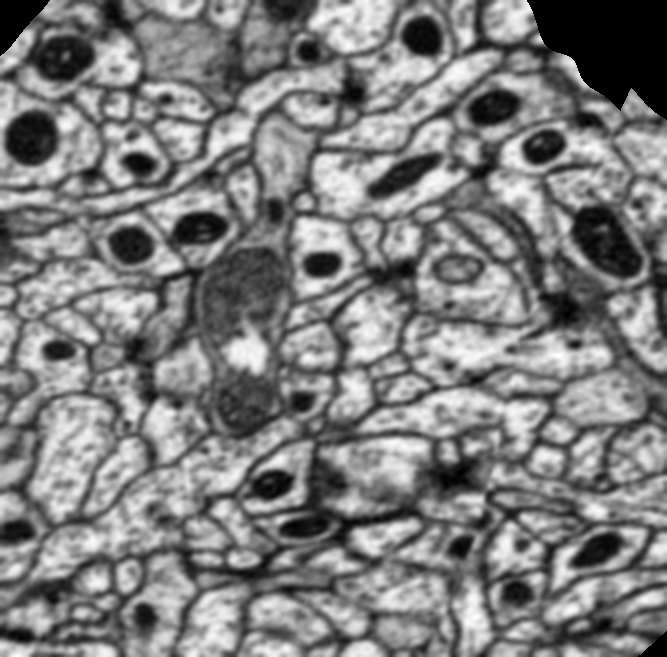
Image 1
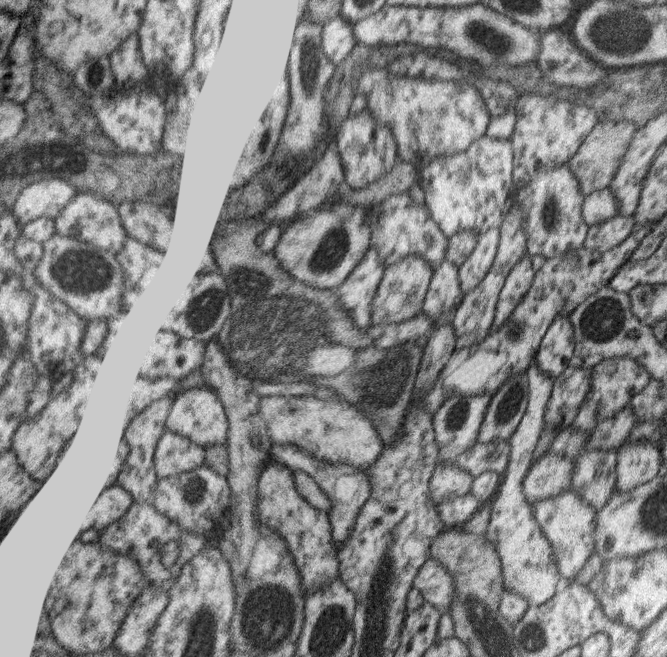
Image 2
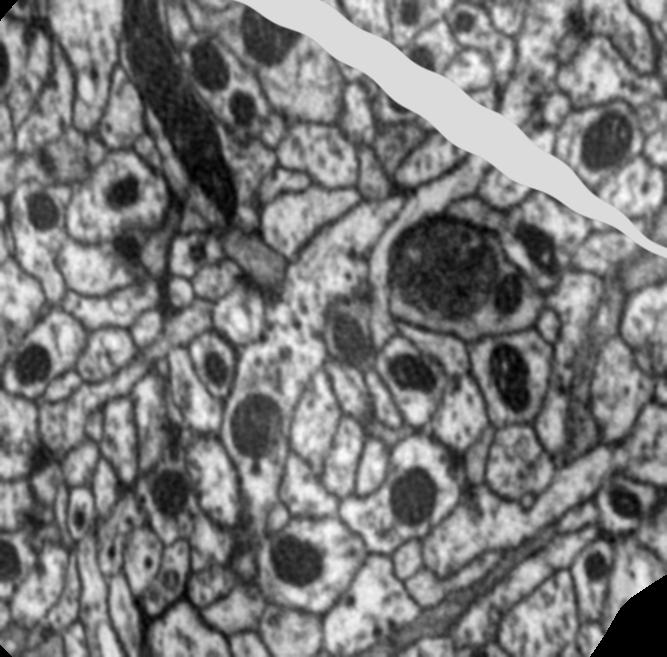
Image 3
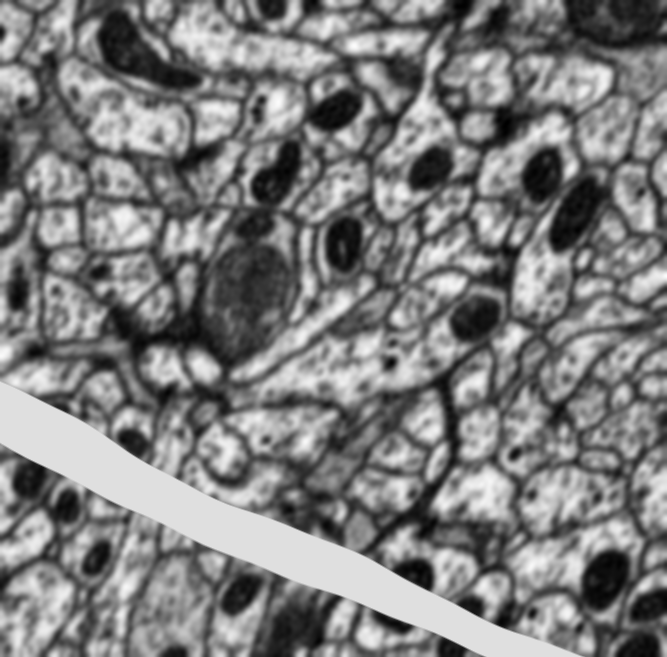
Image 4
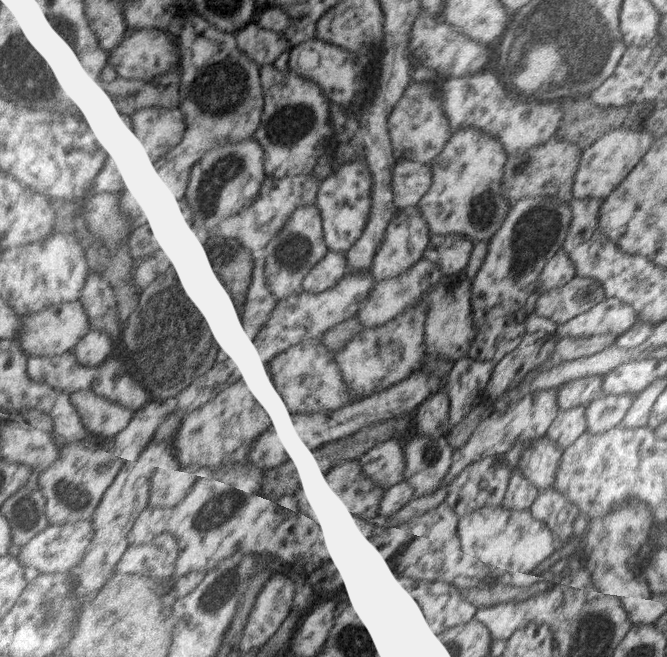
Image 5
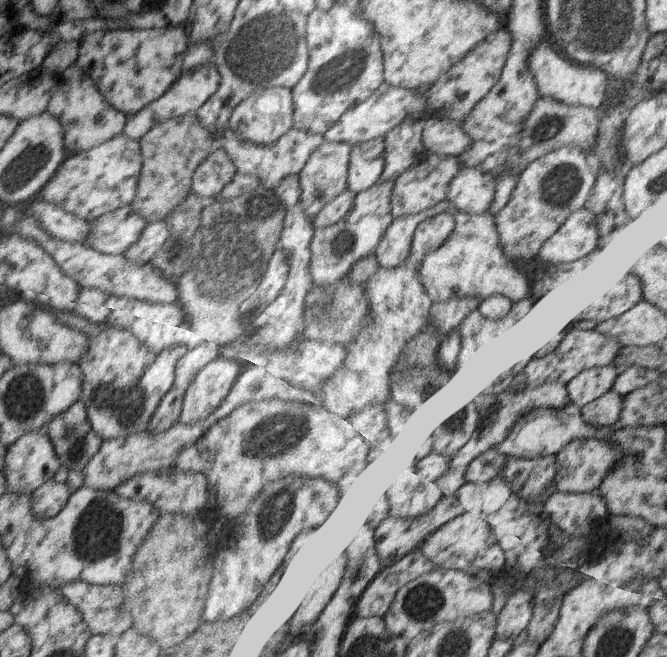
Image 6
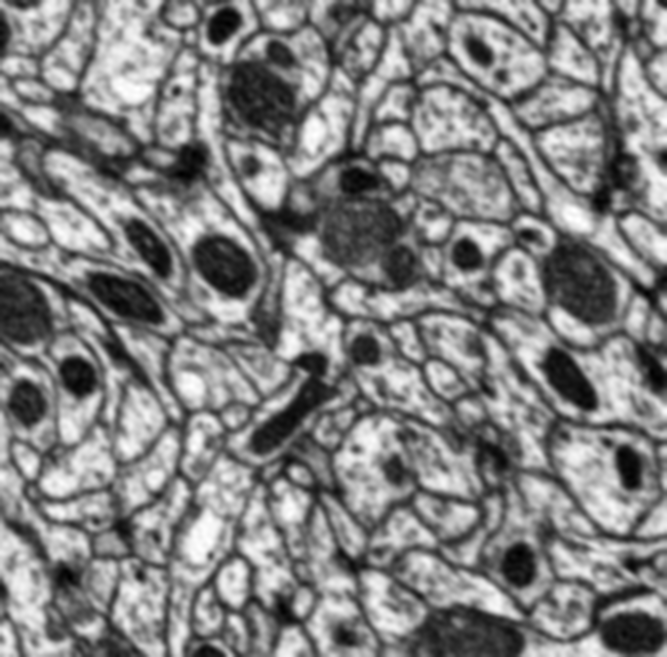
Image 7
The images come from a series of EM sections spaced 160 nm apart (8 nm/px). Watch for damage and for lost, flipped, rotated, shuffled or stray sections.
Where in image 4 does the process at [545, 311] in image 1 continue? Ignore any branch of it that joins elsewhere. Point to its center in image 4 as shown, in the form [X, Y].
[418, 164]

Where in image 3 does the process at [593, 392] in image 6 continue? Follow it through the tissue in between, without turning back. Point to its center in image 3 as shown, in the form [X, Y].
[79, 512]

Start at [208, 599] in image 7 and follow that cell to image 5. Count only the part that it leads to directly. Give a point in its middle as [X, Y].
[565, 428]

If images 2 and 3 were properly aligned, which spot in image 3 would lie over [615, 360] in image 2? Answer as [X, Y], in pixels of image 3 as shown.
[138, 457]

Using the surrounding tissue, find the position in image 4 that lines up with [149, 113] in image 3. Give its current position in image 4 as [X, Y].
[307, 653]

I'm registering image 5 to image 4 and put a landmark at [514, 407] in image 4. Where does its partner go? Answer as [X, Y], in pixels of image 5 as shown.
[464, 458]

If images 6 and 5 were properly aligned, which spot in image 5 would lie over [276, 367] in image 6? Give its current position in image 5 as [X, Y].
[243, 437]

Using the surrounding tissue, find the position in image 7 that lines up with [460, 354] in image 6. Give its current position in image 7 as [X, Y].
[281, 479]

